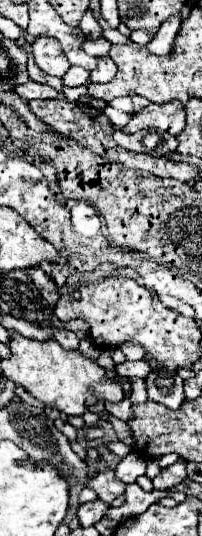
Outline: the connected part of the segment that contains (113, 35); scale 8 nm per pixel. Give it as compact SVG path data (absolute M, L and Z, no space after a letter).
M102 16L98 18L98 22L100 22L102 30L104 30L104 38L108 38L112 44L131 45L133 43L128 36L122 36L118 30L112 30L112 28L104 22L104 18L102 18Z

